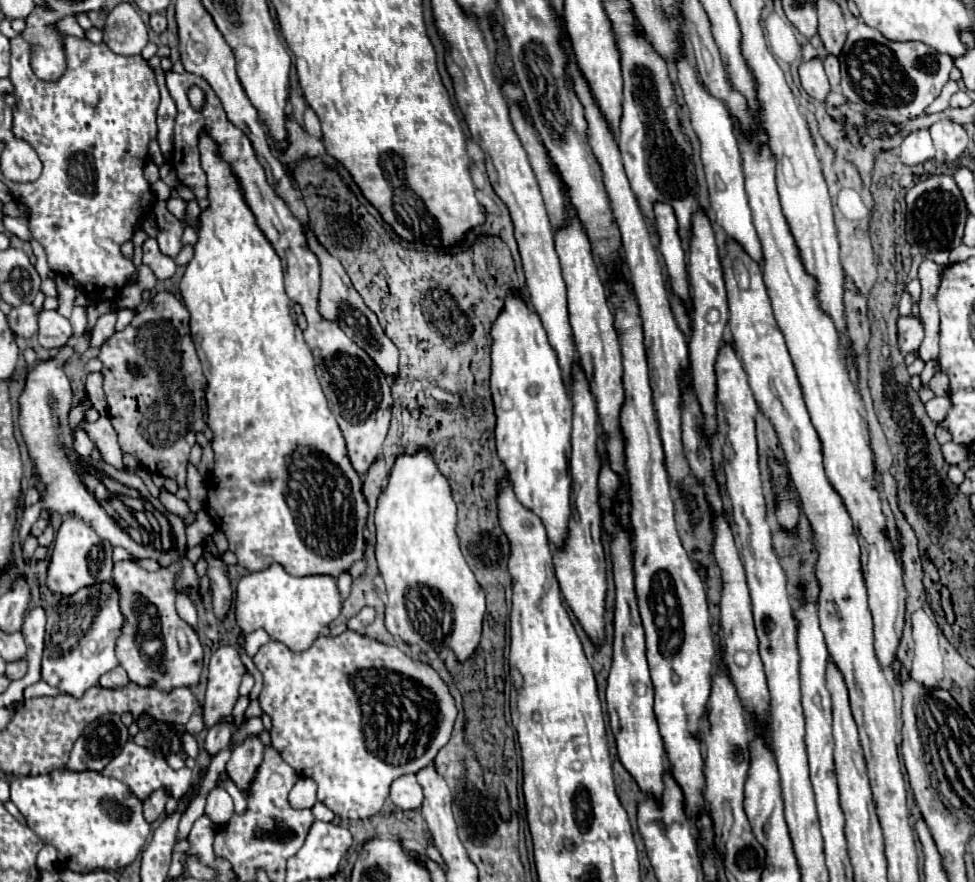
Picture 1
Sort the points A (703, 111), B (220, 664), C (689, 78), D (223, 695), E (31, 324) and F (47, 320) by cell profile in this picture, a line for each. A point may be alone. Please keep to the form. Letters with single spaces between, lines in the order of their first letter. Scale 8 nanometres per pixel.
A C
B D
E
F

